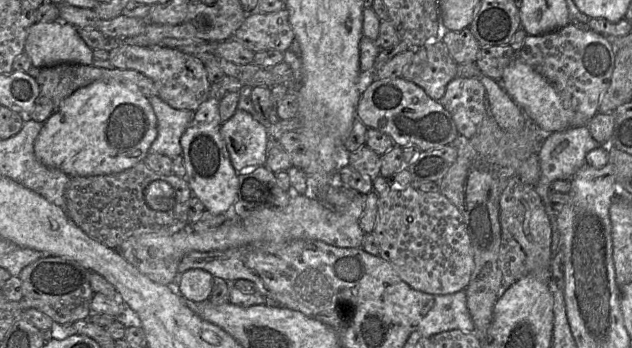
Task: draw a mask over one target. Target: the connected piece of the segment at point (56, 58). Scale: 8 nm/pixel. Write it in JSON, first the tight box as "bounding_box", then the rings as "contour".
{"bounding_box":[24,22,94,69],"contour":[[[66,22],[34,24],[29,29],[24,53],[39,69],[61,63],[92,65],[94,61],[93,50],[79,36],[76,27]]]}

